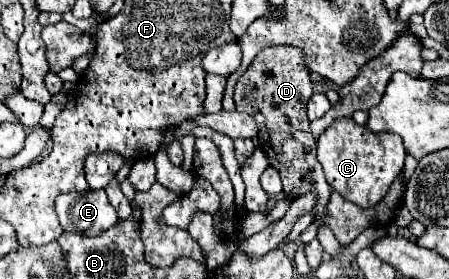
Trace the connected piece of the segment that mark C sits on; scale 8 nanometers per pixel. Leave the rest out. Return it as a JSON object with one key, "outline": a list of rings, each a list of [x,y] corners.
{"outline":[[[351,116],[335,120],[317,140],[317,158],[323,166],[325,178],[335,192],[359,204],[371,208],[383,200],[393,180],[403,170],[405,148],[401,136],[375,134],[367,126],[359,126]]]}

